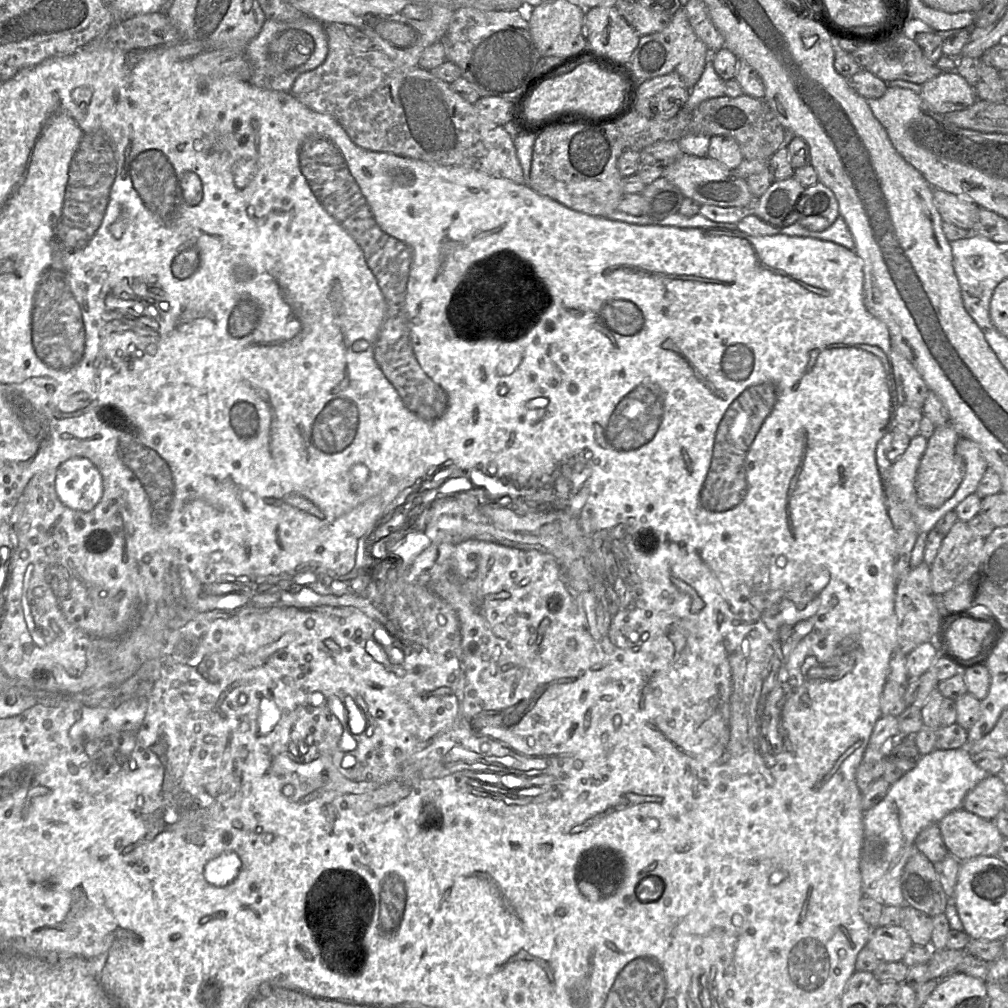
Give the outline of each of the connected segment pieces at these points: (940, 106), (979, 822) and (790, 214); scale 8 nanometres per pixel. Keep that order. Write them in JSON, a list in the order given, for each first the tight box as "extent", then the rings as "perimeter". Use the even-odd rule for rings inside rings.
[{"extent":[919,71,978,115],"perimeter":[[[942,71],[923,83],[919,95],[928,109],[941,115],[962,111],[978,100],[974,87],[956,71]]]},{"extent":[938,808,1004,861],"perimeter":[[[963,808],[948,813],[938,827],[949,854],[959,861],[997,856],[1004,839],[992,821]]]},{"extent":[748,176,805,227],"perimeter":[[[793,176],[775,181],[755,200],[748,211],[773,226],[788,227],[795,224],[802,216],[796,205],[804,190],[805,188]]]}]

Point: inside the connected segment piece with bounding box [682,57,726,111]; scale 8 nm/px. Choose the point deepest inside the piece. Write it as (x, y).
(710, 85)

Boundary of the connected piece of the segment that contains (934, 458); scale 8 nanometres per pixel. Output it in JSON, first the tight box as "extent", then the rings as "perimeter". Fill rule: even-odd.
{"extent":[915,422,965,509],"perimeter":[[[948,422],[937,427],[928,439],[915,479],[915,490],[920,505],[929,509],[937,509],[950,499],[958,489],[965,475],[964,461],[956,452],[956,444],[959,438],[958,432]]]}

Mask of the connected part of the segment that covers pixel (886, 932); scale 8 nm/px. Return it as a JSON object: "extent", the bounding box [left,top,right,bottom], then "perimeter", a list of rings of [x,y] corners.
{"extent":[866,926,913,961],"perimeter":[[[879,926],[873,928],[866,944],[881,961],[901,961],[913,945],[908,932],[902,926]]]}

